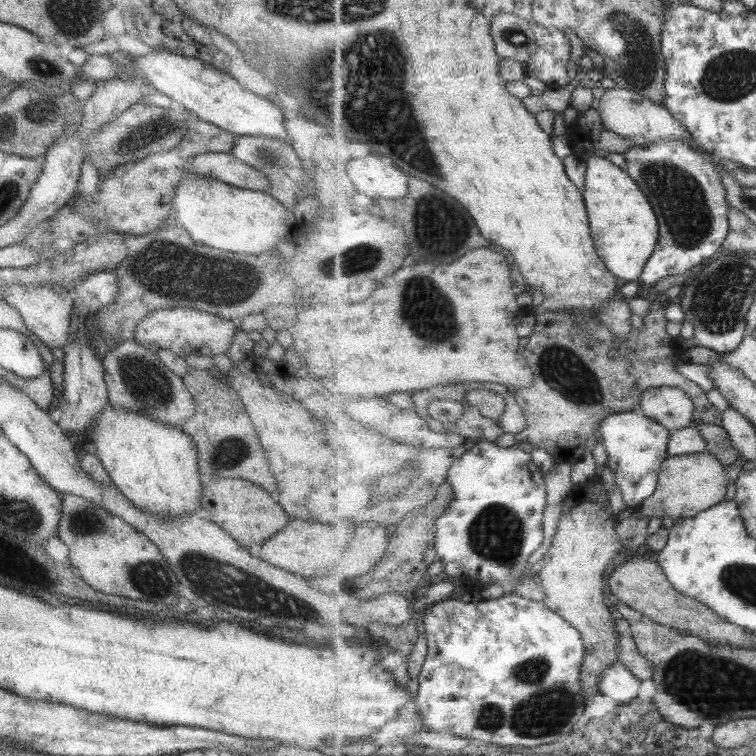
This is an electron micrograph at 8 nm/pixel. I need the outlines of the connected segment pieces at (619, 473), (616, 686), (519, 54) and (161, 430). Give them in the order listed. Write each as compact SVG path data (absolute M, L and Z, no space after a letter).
M640 409L614 412L603 420L599 428L607 452L607 466L613 472L626 506L638 506L659 487L661 467L669 458L669 441L672 432Z
M620 660L613 662L600 680L600 692L613 698L618 704L629 704L637 698L641 682Z
M501 12L491 18L492 36L501 58L533 63L539 53L535 26L515 13Z
M105 406L91 426L90 437L111 485L133 506L161 519L201 508L197 448L180 425L165 425L141 413Z

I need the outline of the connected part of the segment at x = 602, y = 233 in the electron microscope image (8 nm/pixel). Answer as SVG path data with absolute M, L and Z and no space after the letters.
M587 157L586 163L584 200L597 252L609 271L620 281L640 280L659 243L660 222L656 211L627 170L606 157Z

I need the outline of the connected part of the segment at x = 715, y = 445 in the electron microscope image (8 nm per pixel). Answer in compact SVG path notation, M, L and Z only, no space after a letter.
M694 422L693 425L703 433L707 441L707 450L716 455L725 467L731 466L739 460L741 453L739 453L739 449L735 449L725 427L717 424L697 424L697 422Z

